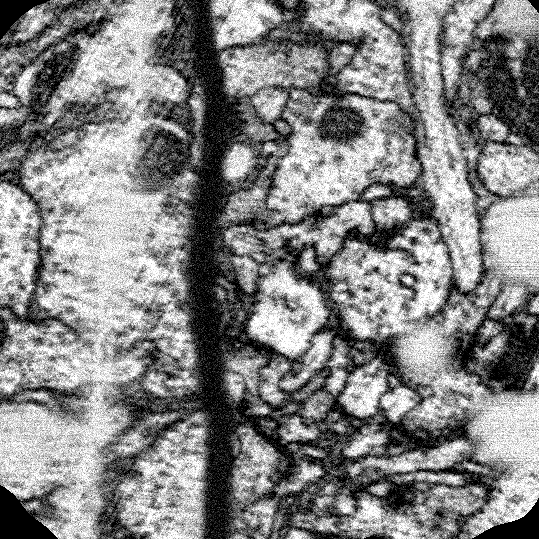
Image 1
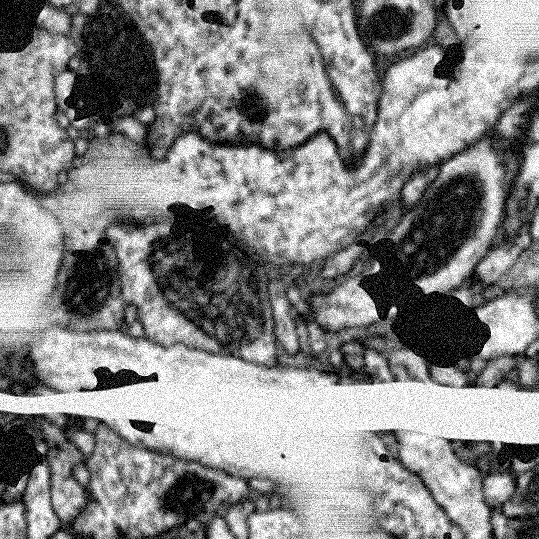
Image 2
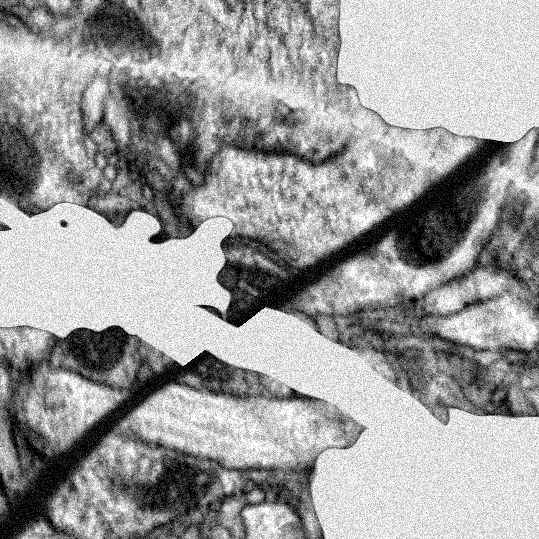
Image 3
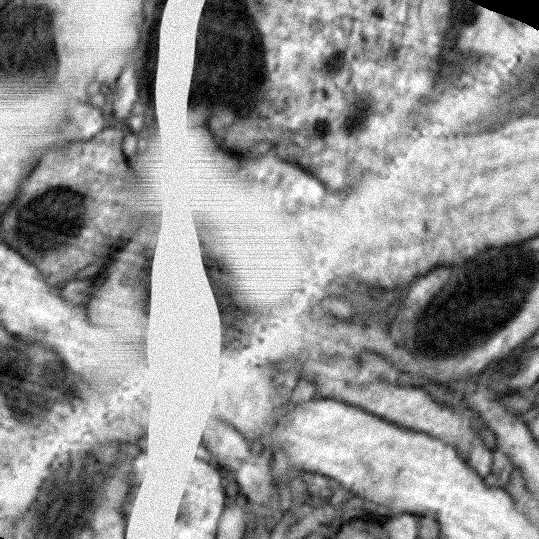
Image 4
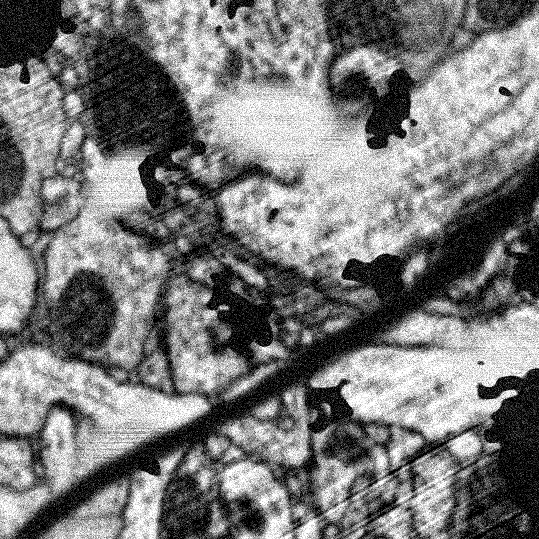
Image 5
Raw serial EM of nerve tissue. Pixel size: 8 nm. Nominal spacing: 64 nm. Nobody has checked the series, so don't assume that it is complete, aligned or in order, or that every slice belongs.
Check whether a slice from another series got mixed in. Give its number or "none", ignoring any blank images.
1

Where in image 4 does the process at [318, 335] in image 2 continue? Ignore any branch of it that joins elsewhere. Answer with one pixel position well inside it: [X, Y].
[303, 392]

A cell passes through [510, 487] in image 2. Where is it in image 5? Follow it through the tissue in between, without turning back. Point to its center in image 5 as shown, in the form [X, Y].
[466, 447]

